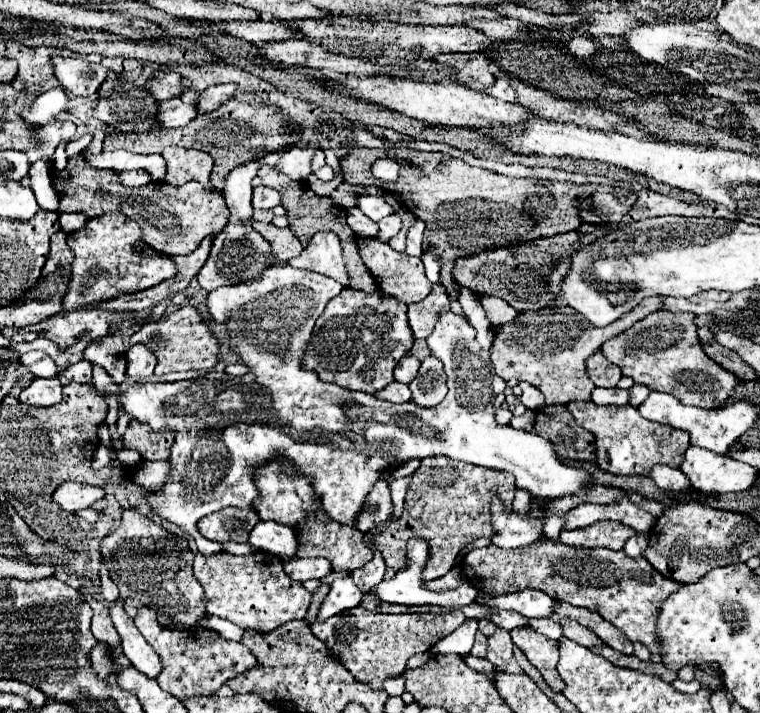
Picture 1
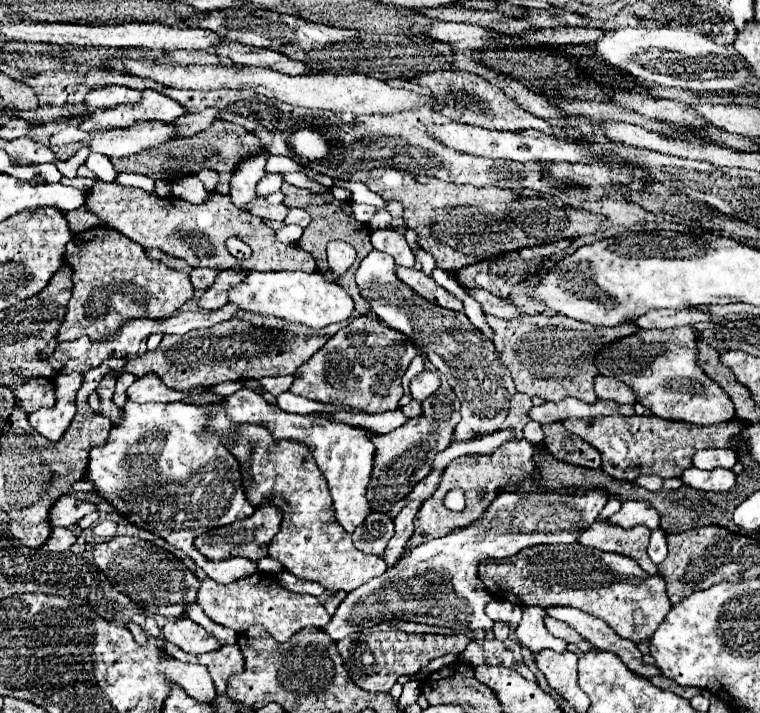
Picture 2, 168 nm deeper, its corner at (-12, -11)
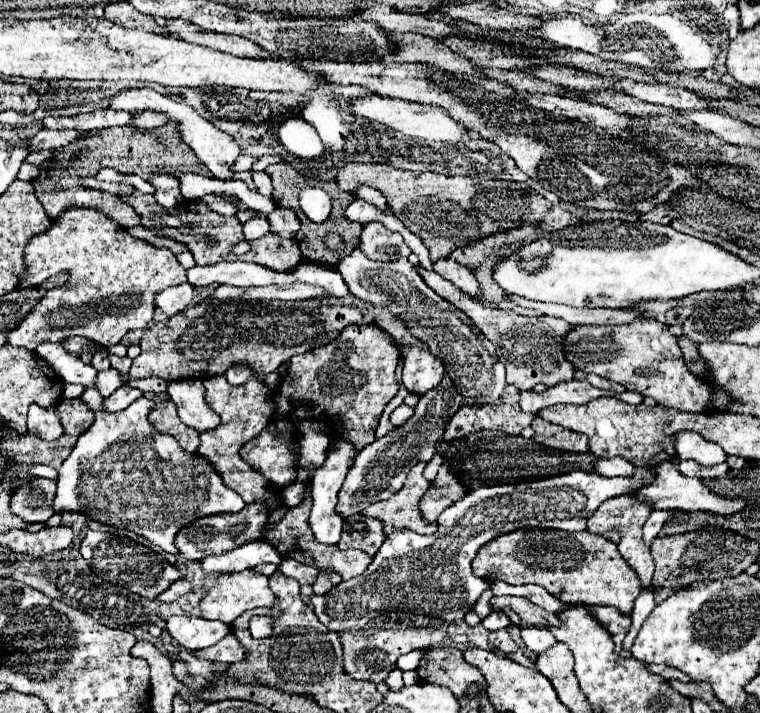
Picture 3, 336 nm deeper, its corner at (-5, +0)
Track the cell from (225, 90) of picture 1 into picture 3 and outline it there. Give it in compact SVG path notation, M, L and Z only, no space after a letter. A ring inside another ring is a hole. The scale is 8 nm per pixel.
M157 111L137 113L137 117L131 121L131 125L139 127L139 129L153 129L153 127L161 127L165 123L169 123L169 119L163 113L157 113Z

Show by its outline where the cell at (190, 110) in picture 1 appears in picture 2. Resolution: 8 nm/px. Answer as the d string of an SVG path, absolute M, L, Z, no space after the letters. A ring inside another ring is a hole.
M138 122L130 128L116 128L116 130L104 130L104 132L80 132L76 126L66 126L58 134L50 138L50 146L68 146L68 144L84 144L92 152L104 154L108 158L122 158L122 156L132 156L144 148L154 148L170 138L176 136L176 128L172 124L164 122Z

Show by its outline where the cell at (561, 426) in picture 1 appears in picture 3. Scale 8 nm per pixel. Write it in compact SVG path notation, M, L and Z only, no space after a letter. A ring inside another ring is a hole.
M539 415L533 419L531 427L535 429L533 439L545 447L559 449L559 451L573 451L573 453L585 453L589 449L589 439L585 435L543 421Z

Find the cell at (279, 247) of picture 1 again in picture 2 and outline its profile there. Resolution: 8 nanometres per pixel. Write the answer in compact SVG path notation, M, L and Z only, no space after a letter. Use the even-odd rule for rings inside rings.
M96 180L94 188L86 194L86 206L94 212L104 226L114 228L140 244L142 248L158 248L170 256L186 260L194 268L214 268L214 270L302 270L314 272L314 258L302 250L298 244L282 244L276 240L274 230L268 228L260 218L236 208L230 196L212 192L206 204L190 204L180 198L156 198L140 188L120 186L114 182ZM236 236L252 248L252 258L236 260L228 248L226 240Z

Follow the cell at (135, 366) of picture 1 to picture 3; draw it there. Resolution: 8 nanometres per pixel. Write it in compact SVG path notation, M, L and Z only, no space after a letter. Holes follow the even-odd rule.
M123 385L123 387L119 387L117 391L113 391L111 397L105 399L105 409L107 409L107 411L121 411L121 409L125 409L129 403L133 403L135 399L139 399L141 395L143 395L141 389L135 389L135 387L131 387L131 385Z

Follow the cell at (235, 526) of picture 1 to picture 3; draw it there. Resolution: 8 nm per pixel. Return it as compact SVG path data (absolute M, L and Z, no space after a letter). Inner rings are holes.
M253 501L249 505L245 505L239 513L225 513L225 515L209 515L209 517L201 517L189 525L185 525L177 537L175 543L181 551L181 555L189 561L199 561L207 555L219 555L225 551L231 551L239 545L245 545L249 541L259 541L261 533L265 529L265 523L269 521L269 507L265 505L265 501Z

